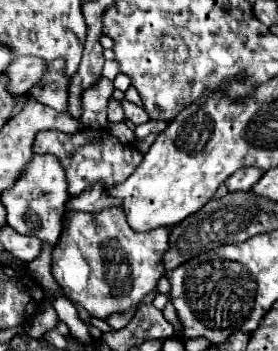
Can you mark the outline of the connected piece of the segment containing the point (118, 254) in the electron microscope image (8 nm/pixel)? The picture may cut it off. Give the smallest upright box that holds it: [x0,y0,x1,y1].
[51,207,171,319]

